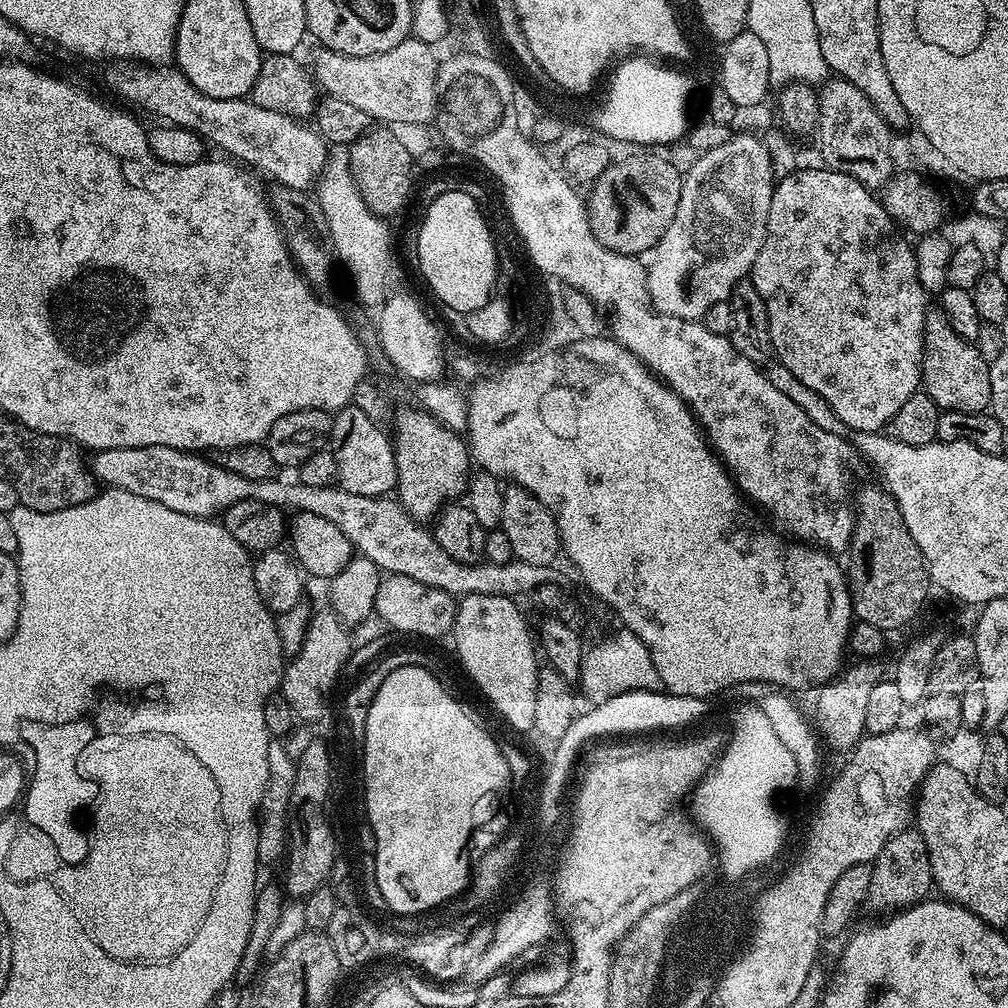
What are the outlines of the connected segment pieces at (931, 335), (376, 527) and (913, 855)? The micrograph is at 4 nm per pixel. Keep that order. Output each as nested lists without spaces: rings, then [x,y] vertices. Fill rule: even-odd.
[[[929,307],[924,314],[924,359],[920,361],[922,390],[936,403],[937,409],[950,412],[982,412],[991,405],[990,364],[979,356],[975,343],[964,340],[950,326],[948,316],[939,307]]]
[[[166,446],[111,448],[110,450],[99,450],[93,456],[96,457],[90,460],[90,472],[95,479],[97,476],[101,480],[101,485],[109,488],[121,488],[130,494],[153,500],[170,510],[178,510],[180,514],[186,514],[187,516],[216,518],[224,513],[227,508],[243,500],[251,500],[261,506],[271,506],[277,510],[284,510],[284,507],[288,507],[296,512],[318,514],[318,518],[338,526],[338,530],[342,530],[342,534],[346,534],[346,538],[352,543],[353,549],[359,555],[370,558],[370,562],[374,562],[380,568],[381,573],[393,576],[412,576],[418,582],[440,588],[443,592],[449,592],[454,598],[463,598],[474,594],[520,598],[523,592],[534,591],[533,593],[535,593],[541,585],[551,581],[554,576],[551,567],[530,566],[530,562],[515,558],[505,564],[490,564],[487,562],[467,564],[466,562],[458,562],[454,558],[450,558],[450,554],[446,554],[446,550],[442,550],[442,546],[438,546],[435,535],[429,529],[427,532],[423,523],[413,520],[410,513],[400,505],[399,499],[396,498],[359,496],[358,494],[350,494],[345,488],[339,486],[319,488],[318,486],[306,486],[299,482],[287,484],[286,481],[280,480],[281,478],[271,480],[242,478],[238,474],[226,470],[223,463],[211,464],[210,461],[204,460],[208,458],[203,455],[194,452],[183,452],[177,448],[167,448]]]
[[[915,830],[895,832],[886,842],[886,846],[882,846],[882,850],[871,865],[872,873],[866,904],[868,908],[872,907],[876,912],[891,914],[899,909],[908,908],[912,904],[920,903],[933,891],[932,871],[926,842]]]

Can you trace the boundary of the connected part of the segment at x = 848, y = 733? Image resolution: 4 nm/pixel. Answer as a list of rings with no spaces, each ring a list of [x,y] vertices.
[[[864,658],[856,663],[860,664],[854,665],[853,668],[845,667],[839,675],[825,684],[815,685],[811,689],[812,697],[808,700],[809,706],[812,707],[810,720],[815,731],[822,737],[823,743],[828,743],[836,752],[847,753],[860,743],[865,735],[868,695],[872,687],[885,675],[883,666],[876,664],[880,662],[875,659]]]

